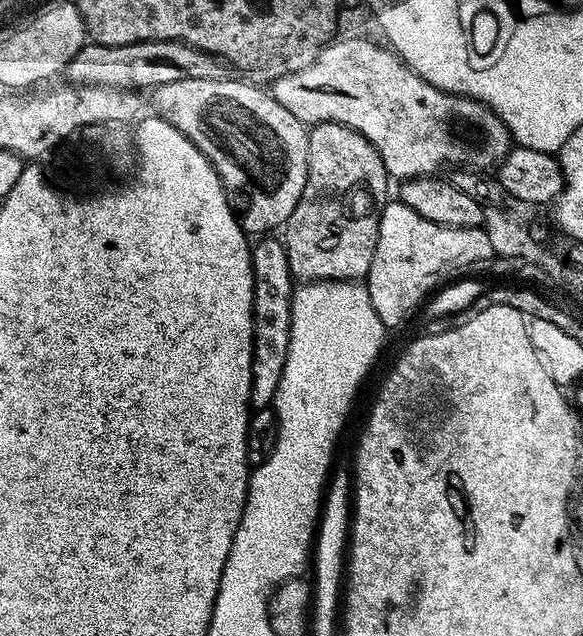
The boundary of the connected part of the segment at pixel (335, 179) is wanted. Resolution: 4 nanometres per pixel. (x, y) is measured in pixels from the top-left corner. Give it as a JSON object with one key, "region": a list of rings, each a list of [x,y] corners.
{"region":[[[324,121],[312,126],[307,139],[307,183],[295,211],[291,211],[283,226],[289,272],[294,278],[305,283],[364,278],[375,255],[381,213],[390,200],[389,184],[391,178],[383,167],[379,151],[375,151],[373,144],[363,135],[359,135],[359,131],[334,121]]]}

